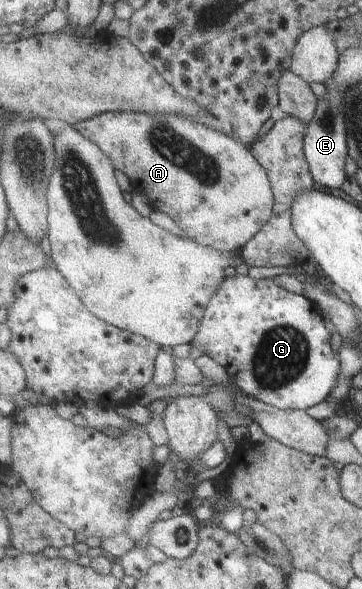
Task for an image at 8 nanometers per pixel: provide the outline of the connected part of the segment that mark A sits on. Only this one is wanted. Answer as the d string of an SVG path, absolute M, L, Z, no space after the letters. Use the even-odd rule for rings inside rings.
M137 112L105 113L78 122L75 127L105 151L113 160L114 169L118 168L130 176L134 186L150 198L150 204L156 210L164 212L186 237L198 244L226 253L242 251L273 217L275 197L265 168L253 156L250 148L230 138L221 129L212 130L178 114Z

